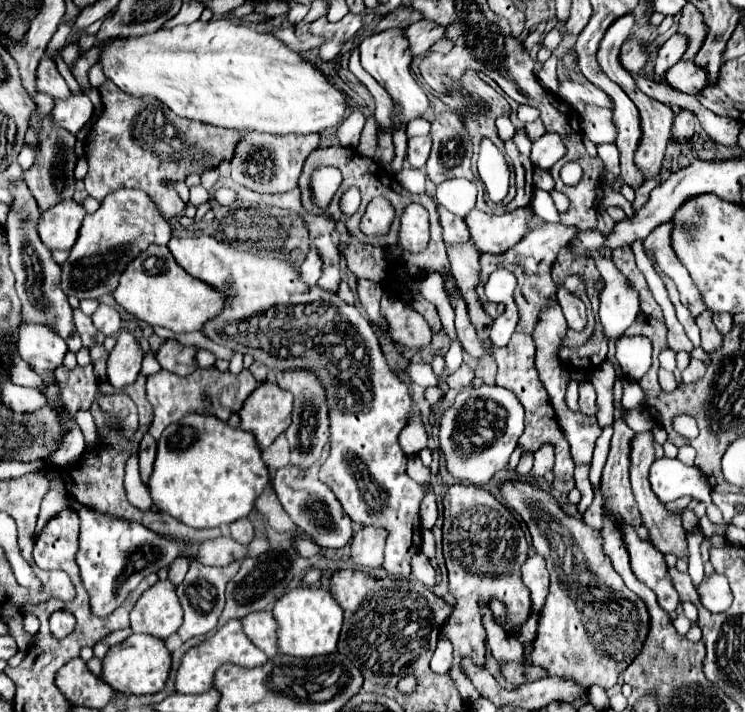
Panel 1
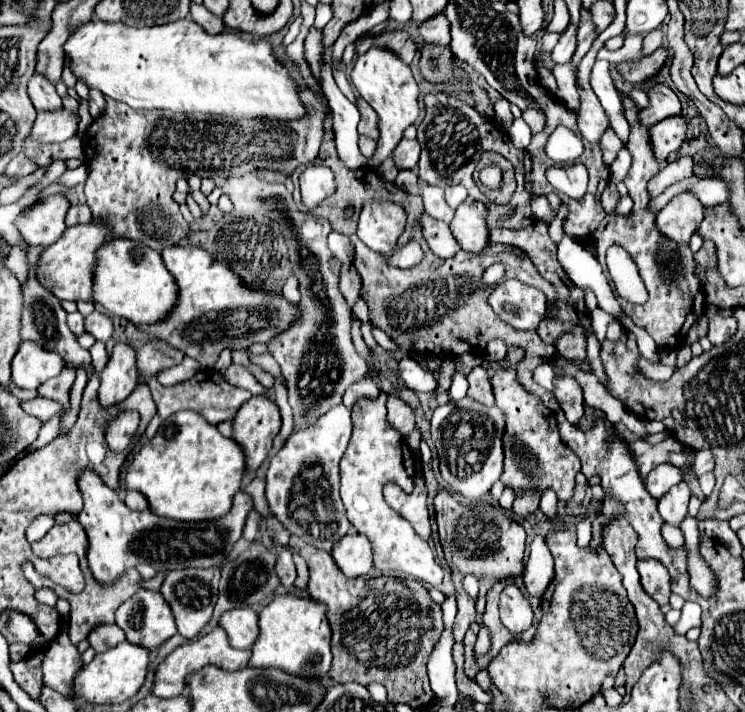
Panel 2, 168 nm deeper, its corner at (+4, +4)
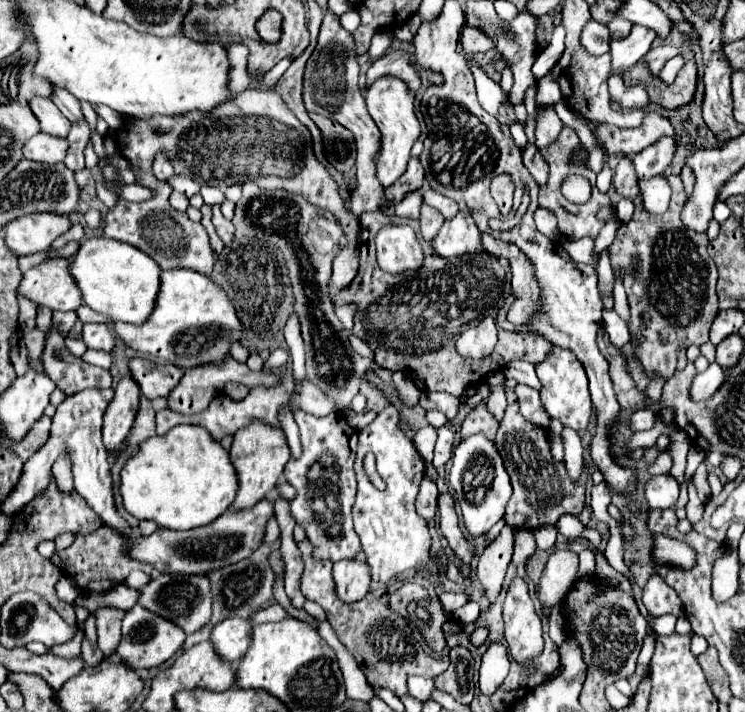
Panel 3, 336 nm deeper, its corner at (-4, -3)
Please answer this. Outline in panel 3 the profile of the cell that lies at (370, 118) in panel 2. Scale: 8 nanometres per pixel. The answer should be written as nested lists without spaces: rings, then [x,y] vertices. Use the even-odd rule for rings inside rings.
[[[326,14],[320,26],[320,36],[318,36],[318,46],[312,52],[310,60],[306,62],[306,74],[304,74],[304,106],[308,112],[322,114],[344,128],[348,128],[354,138],[356,138],[356,178],[358,185],[354,188],[350,196],[350,208],[356,216],[362,212],[378,210],[384,202],[384,186],[378,182],[375,172],[373,157],[380,150],[380,130],[376,122],[372,120],[364,94],[358,86],[358,72],[360,66],[356,62],[356,52],[354,52],[354,38],[350,32],[346,32],[338,24],[338,16]]]

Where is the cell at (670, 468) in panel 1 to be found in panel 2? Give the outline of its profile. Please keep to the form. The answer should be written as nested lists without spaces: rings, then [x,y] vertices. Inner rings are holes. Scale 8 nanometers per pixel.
[[[662,463],[658,467],[654,467],[648,477],[646,477],[646,489],[654,499],[660,499],[662,495],[668,493],[668,489],[676,483],[682,481],[680,469],[670,465],[670,463]]]

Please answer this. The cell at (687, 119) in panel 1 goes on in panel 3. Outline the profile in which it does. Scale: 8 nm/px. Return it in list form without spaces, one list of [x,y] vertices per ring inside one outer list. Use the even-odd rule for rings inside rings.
[[[666,136],[666,138],[660,138],[658,142],[650,144],[646,150],[632,156],[638,178],[650,180],[654,176],[664,174],[664,170],[672,164],[674,154],[676,154],[676,138],[674,136]]]

